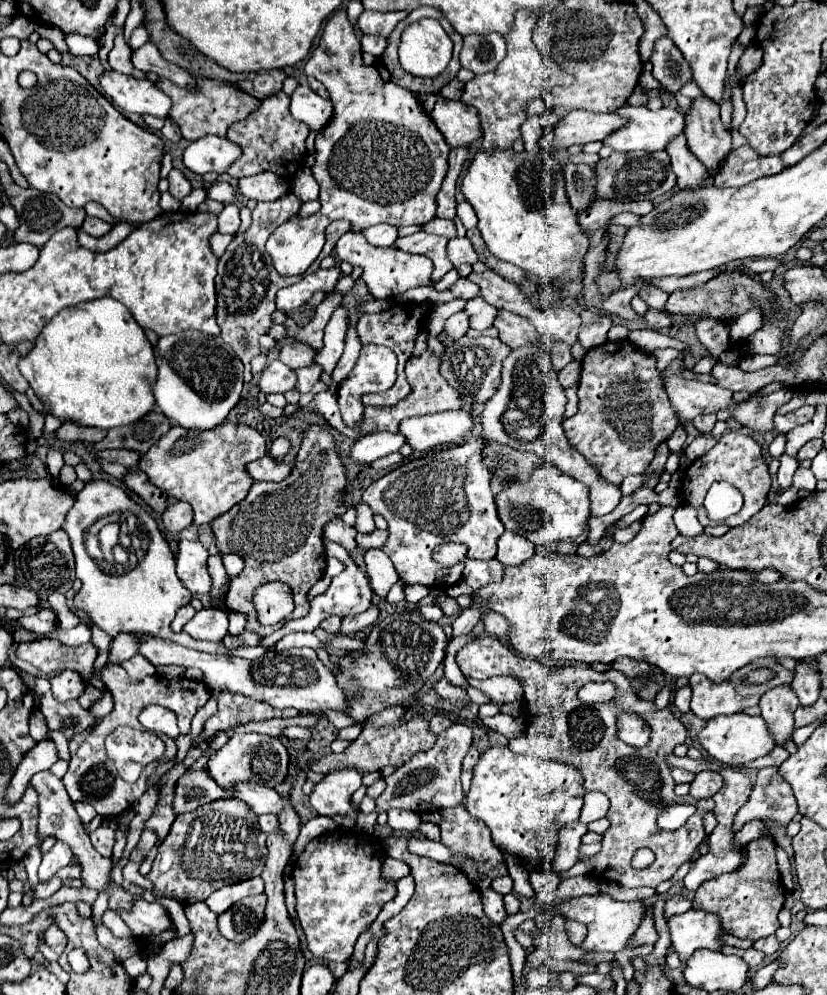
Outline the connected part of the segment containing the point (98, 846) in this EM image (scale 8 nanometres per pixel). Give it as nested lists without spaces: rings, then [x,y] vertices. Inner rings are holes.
[[[99,826],[95,832],[91,832],[91,844],[93,848],[105,856],[105,858],[111,858],[111,850],[113,850],[113,844],[115,844],[115,834],[109,826]]]

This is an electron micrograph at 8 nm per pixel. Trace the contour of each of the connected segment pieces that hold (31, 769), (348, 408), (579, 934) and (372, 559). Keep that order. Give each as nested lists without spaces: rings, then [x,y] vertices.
[[[53,740],[39,742],[19,764],[19,768],[11,780],[11,786],[7,790],[7,802],[15,804],[23,796],[25,786],[31,780],[31,776],[35,776],[41,770],[49,770],[57,760],[59,760],[59,754],[57,754],[55,742]]]
[[[363,346],[355,368],[339,384],[339,392],[337,392],[339,408],[341,408],[341,416],[343,416],[345,426],[359,430],[361,428],[361,416],[365,410],[361,404],[361,396],[369,394],[369,392],[383,392],[383,390],[391,388],[395,384],[395,378],[397,378],[397,356],[385,346]]]
[[[567,922],[567,932],[569,932],[569,940],[573,944],[579,944],[583,938],[585,938],[585,924],[577,924],[577,922]]]
[[[375,548],[375,550],[365,552],[365,564],[367,564],[371,588],[375,590],[377,596],[385,598],[389,588],[399,580],[391,558],[381,548]]]

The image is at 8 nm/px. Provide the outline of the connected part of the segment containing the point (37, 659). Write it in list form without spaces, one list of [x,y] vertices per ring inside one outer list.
[[[39,638],[19,644],[17,658],[31,662],[41,674],[51,674],[57,668],[69,668],[81,674],[85,680],[85,692],[79,696],[79,704],[83,708],[89,708],[89,704],[101,696],[99,690],[89,682],[93,676],[93,662],[97,658],[97,648],[91,642],[71,648],[55,638]]]

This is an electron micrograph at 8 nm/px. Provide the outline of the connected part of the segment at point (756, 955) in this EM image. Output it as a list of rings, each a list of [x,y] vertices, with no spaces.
[[[725,946],[723,948],[723,952],[725,954],[735,954],[735,956],[741,956],[749,966],[759,966],[761,962],[763,962],[763,958],[765,958],[765,954],[763,952],[757,952],[755,948],[747,948],[747,950],[743,950],[743,948],[733,948],[733,946]]]

